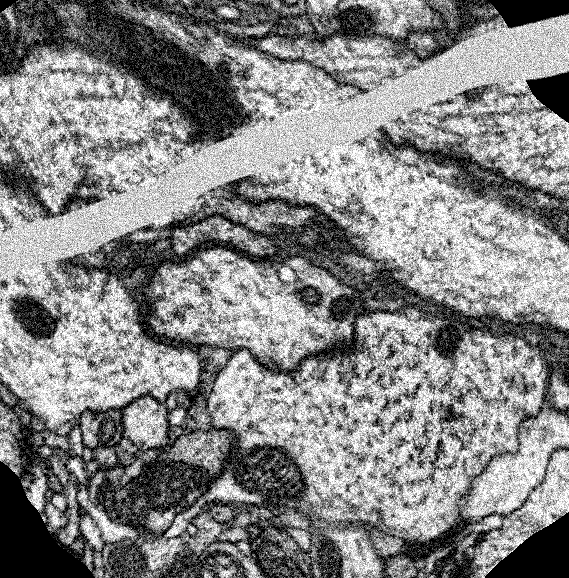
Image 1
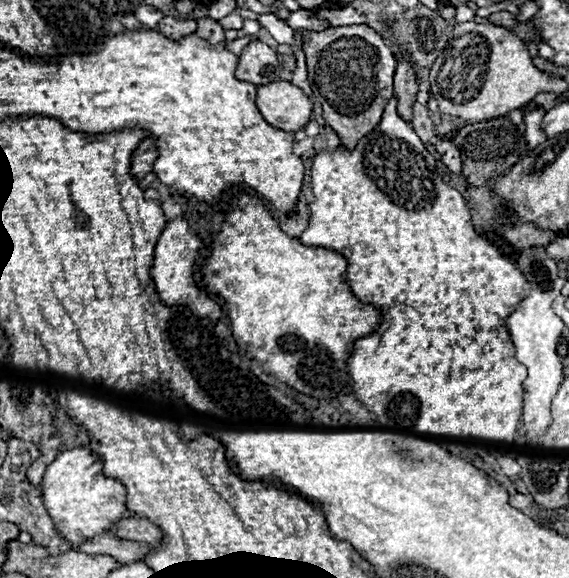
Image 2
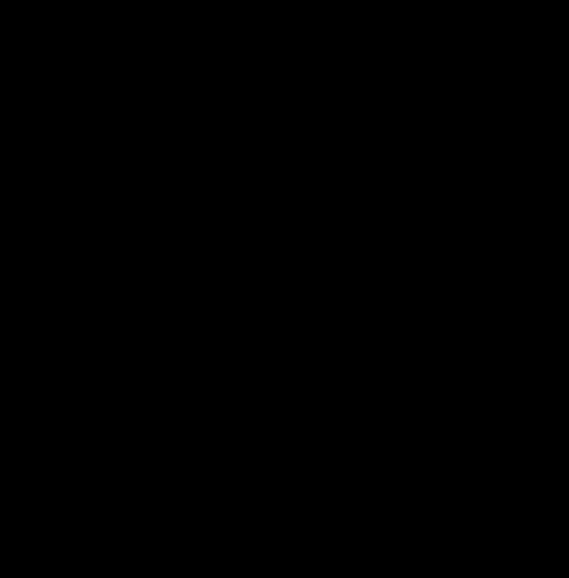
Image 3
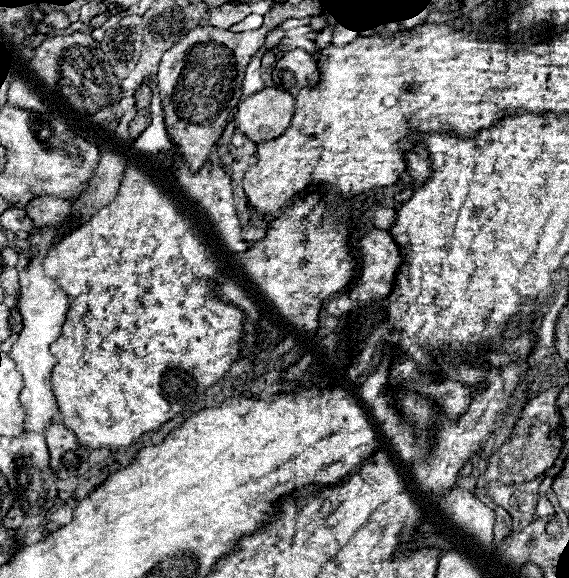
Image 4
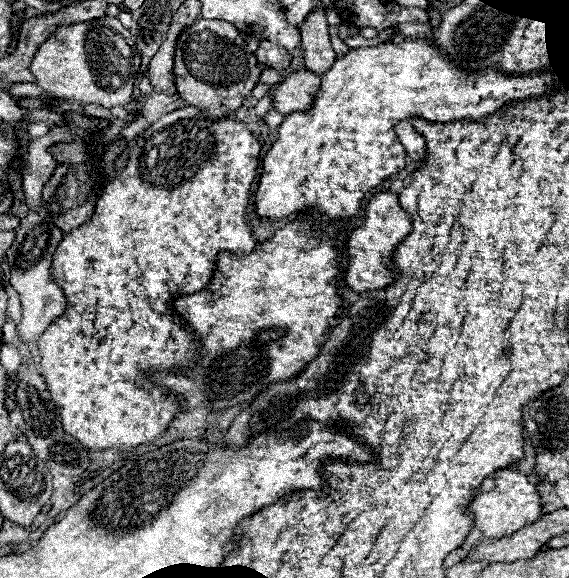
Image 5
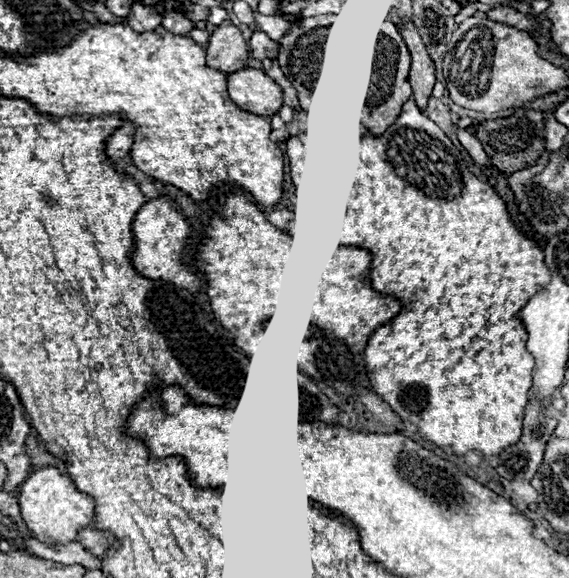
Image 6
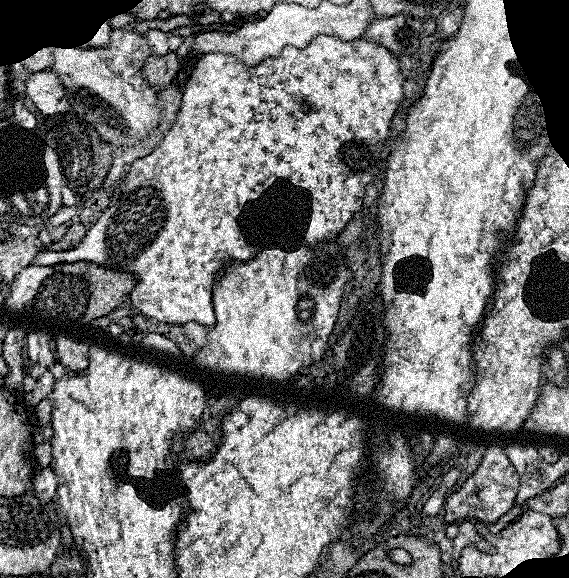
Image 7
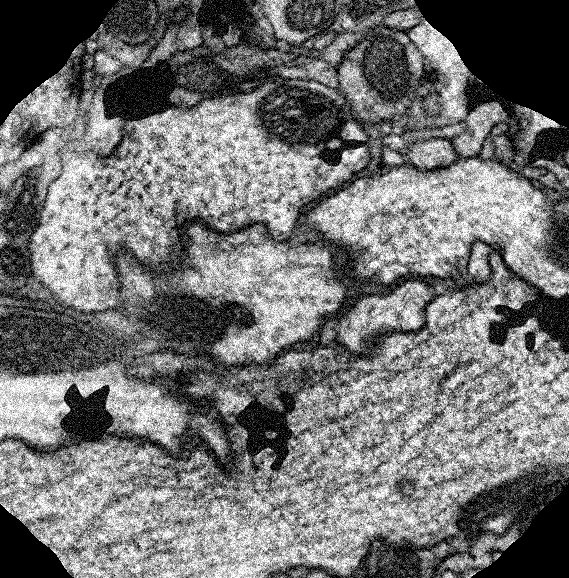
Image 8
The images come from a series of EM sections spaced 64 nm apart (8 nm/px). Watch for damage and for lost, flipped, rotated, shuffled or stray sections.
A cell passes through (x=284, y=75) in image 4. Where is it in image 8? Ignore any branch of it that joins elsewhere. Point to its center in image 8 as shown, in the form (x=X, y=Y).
(x=480, y=118)

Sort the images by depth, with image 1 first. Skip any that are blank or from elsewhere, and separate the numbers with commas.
1, 7, 4, 2, 6, 5, 8

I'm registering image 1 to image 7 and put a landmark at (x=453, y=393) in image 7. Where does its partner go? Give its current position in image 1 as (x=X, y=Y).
(x=334, y=95)

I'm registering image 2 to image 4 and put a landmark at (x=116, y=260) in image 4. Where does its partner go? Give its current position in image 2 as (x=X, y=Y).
(x=468, y=289)

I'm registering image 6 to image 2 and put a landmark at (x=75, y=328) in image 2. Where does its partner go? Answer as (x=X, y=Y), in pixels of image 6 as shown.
(x=52, y=297)

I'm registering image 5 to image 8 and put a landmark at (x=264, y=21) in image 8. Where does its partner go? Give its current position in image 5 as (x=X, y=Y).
(x=88, y=105)

